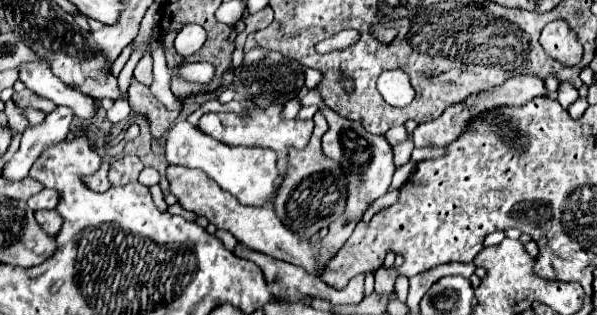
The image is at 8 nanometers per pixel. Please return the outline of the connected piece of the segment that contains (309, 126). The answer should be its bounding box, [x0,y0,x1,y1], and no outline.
[199,100,313,158]

